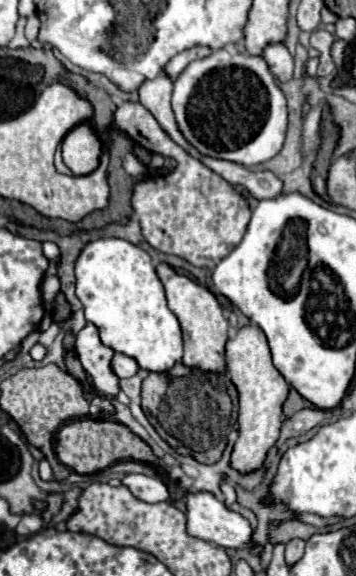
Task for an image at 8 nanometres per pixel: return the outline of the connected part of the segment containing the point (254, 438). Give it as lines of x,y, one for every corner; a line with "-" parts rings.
248,325
248,327
238,329
238,333
226,345
226,363
228,363
226,371
232,383
236,385
238,397
240,397
240,407
238,407
238,433
240,435
230,457
230,467
246,475
246,473
258,471
264,465
268,449
276,443
280,435
280,427
284,421
282,403
288,397
290,385
272,365
266,335
258,325

